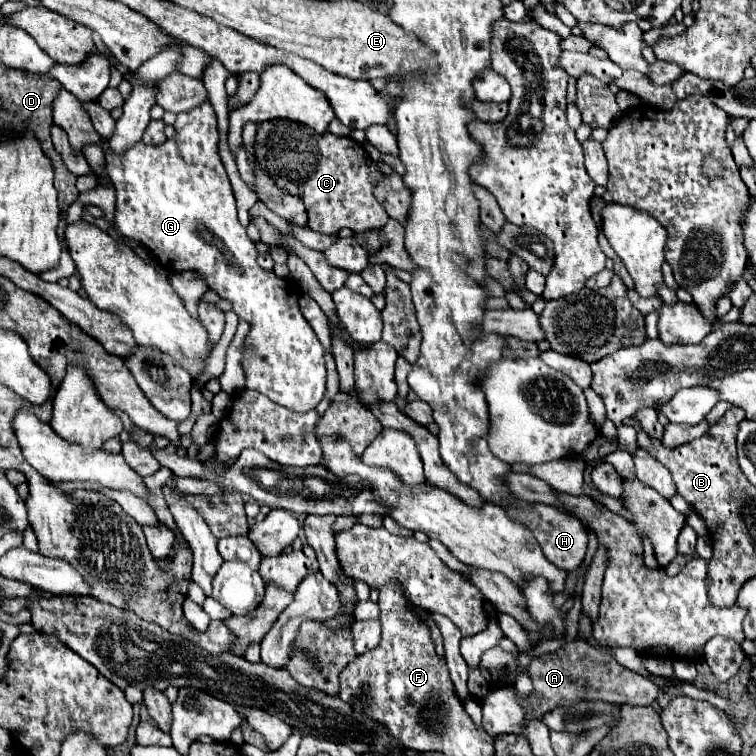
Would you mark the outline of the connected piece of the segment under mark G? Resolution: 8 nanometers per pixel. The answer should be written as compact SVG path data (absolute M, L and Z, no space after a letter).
M202 104L192 112L178 114L174 130L176 134L164 144L144 146L144 142L138 142L122 156L114 156L112 152L108 152L108 178L112 180L118 196L114 224L122 236L144 244L156 256L162 268L172 272L200 274L206 280L208 288L214 290L222 300L228 300L234 314L250 324L250 332L244 338L242 354L246 388L256 390L268 396L272 402L294 412L314 410L316 404L324 398L326 390L324 348L312 326L300 312L298 286L294 282L292 286L288 286L286 280L278 278L272 270L260 268L256 262L256 244L248 238L246 228L238 220L230 180L218 154L220 132L212 104Z

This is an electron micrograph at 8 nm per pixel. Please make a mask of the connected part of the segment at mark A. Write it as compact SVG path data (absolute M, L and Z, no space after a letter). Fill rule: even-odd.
M574 640L564 644L562 648L542 654L530 662L526 668L534 682L532 694L538 698L538 708L530 708L526 720L536 718L542 720L542 716L562 704L568 702L578 702L578 700L604 700L604 702L614 702L614 704L630 704L630 706L650 706L660 688L650 682L648 678L630 672L628 668L620 666L610 654L592 648L584 640Z

